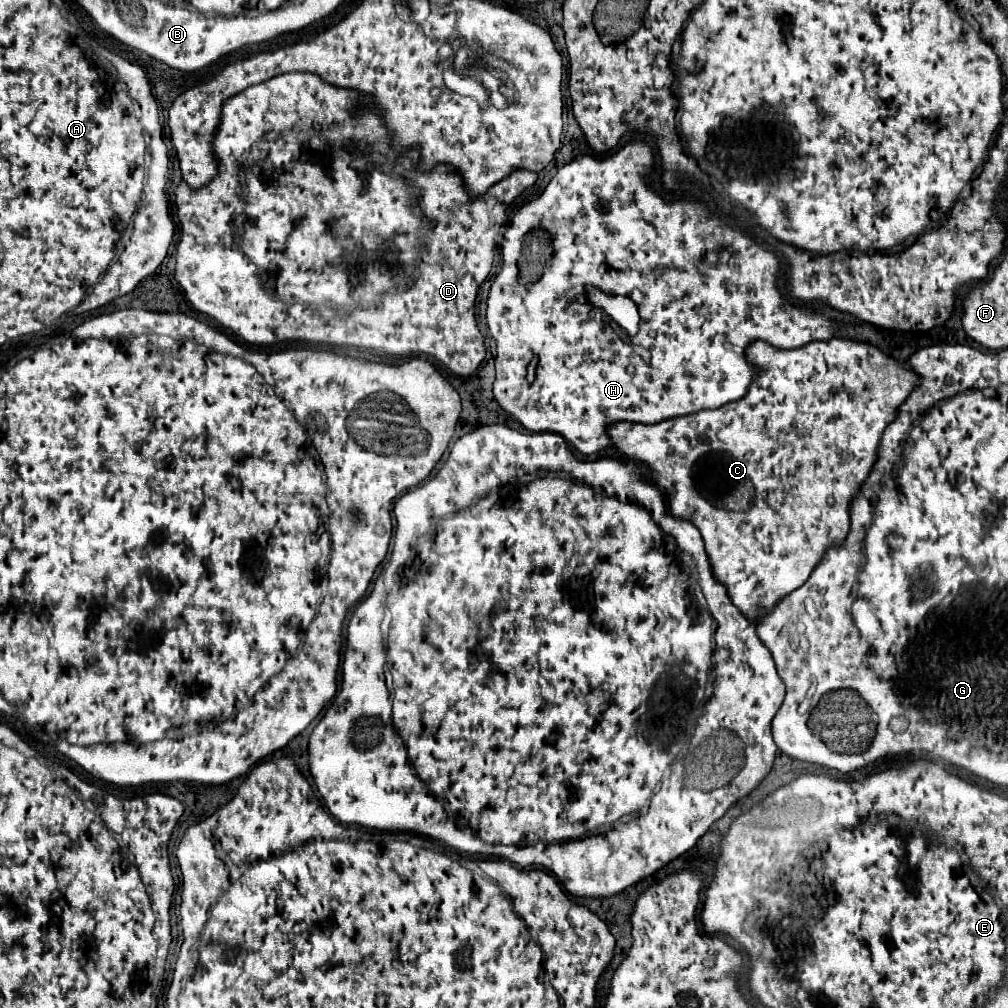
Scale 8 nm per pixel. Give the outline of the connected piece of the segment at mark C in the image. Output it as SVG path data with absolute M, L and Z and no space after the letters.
M853 339L811 341L811 343L807 343L799 349L791 349L791 351L775 349L773 345L767 345L765 341L753 341L747 347L745 355L747 355L747 361L751 365L755 365L755 369L759 373L753 377L753 381L747 389L747 395L741 397L739 401L721 405L717 409L703 409L703 411L681 415L681 417L675 417L675 419L665 419L665 421L655 423L655 425L617 421L617 423L611 423L607 427L607 435L613 443L613 447L623 455L623 461L637 461L641 467L645 465L643 467L645 477L667 499L667 513L671 513L677 519L691 521L701 531L701 537L705 541L705 551L707 551L707 557L711 561L711 569L713 569L715 579L721 585L727 587L729 599L743 613L743 617L747 617L749 621L757 621L763 613L767 613L767 609L773 609L789 593L799 589L809 579L813 569L821 563L823 553L831 545L839 545L845 539L845 533L847 533L845 525L851 521L849 519L851 517L849 515L851 501L855 499L855 495L859 495L861 485L865 483L867 475L871 473L871 467L875 465L877 449L879 449L881 435L883 435L885 427L895 421L895 415L897 415L899 407L911 395L911 391L915 389L915 383L919 381L919 375L911 367L907 367L905 363L899 363L897 359L883 353L879 347L875 347L871 343L853 341Z

